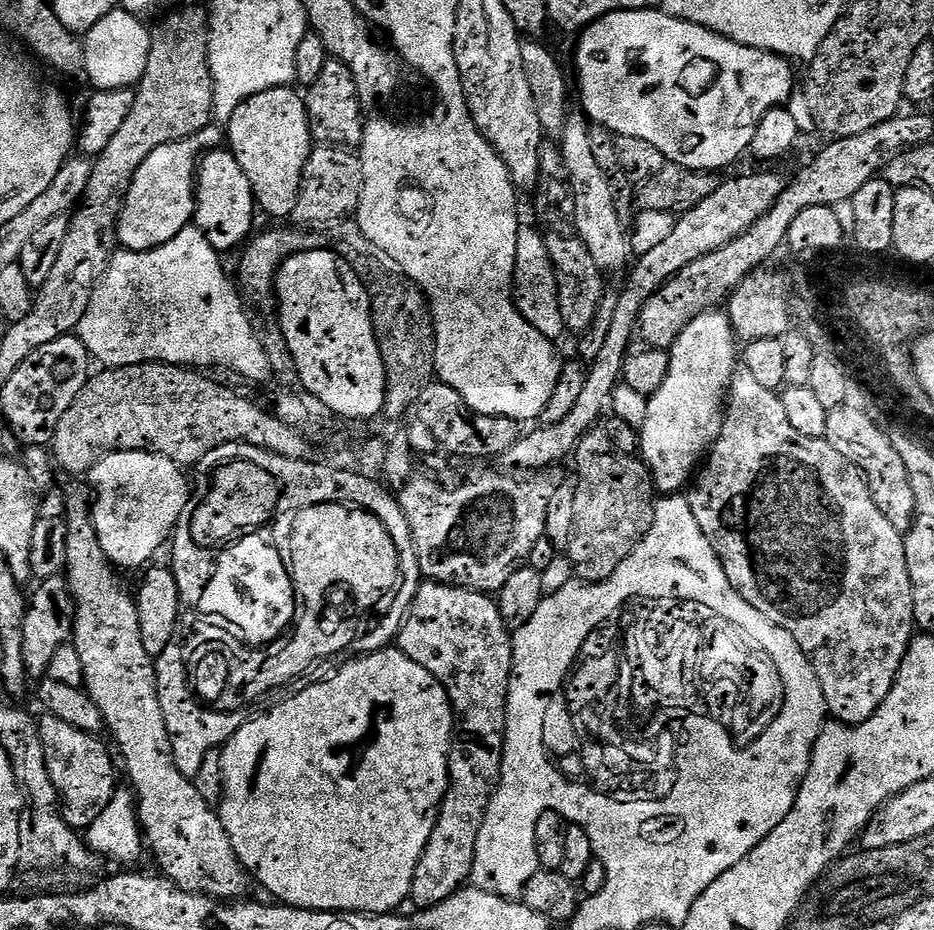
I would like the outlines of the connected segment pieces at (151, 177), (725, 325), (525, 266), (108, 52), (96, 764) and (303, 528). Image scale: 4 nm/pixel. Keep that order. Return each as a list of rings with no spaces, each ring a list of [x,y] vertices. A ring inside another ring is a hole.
[[[216,126],[203,128],[185,140],[158,146],[134,174],[134,182],[124,199],[116,239],[127,251],[148,252],[170,242],[196,215],[196,170],[206,152],[219,149],[226,136]]]
[[[720,310],[703,312],[694,318],[682,330],[682,334],[674,341],[670,349],[670,370],[666,374],[666,382],[653,396],[648,397],[646,422],[639,431],[639,455],[652,474],[652,481],[664,494],[676,494],[684,483],[693,479],[694,473],[701,467],[707,457],[712,443],[718,438],[724,421],[724,409],[728,395],[728,384],[732,374],[738,367],[738,341],[732,330],[732,323]]]
[[[522,224],[518,232],[515,274],[513,276],[513,297],[516,308],[548,340],[556,342],[565,336],[567,328],[562,320],[560,308],[559,275],[552,263],[549,241],[532,226]]]
[[[113,10],[104,16],[83,37],[84,65],[92,88],[101,92],[119,88],[135,89],[146,74],[150,62],[152,33],[136,16],[127,16],[124,10]]]
[[[44,714],[39,717],[40,734],[46,756],[46,767],[50,780],[60,799],[60,810],[64,820],[75,830],[86,830],[106,810],[110,798],[117,790],[116,768],[112,756],[99,735],[78,730],[62,718]]]
[[[315,504],[314,506],[306,506],[305,508],[295,509],[291,513],[292,521],[287,521],[283,536],[280,537],[278,543],[280,545],[280,553],[284,559],[284,565],[288,567],[288,572],[295,579],[294,588],[297,596],[300,597],[298,602],[297,618],[300,621],[300,636],[296,636],[296,644],[300,644],[300,648],[304,648],[304,660],[313,660],[315,665],[319,665],[320,661],[329,658],[336,658],[343,648],[351,649],[358,639],[358,633],[361,631],[359,616],[364,616],[380,599],[383,601],[396,588],[400,582],[400,554],[401,549],[396,548],[396,540],[392,537],[392,532],[387,528],[385,521],[377,516],[375,512],[369,512],[367,508],[357,508],[350,504]]]

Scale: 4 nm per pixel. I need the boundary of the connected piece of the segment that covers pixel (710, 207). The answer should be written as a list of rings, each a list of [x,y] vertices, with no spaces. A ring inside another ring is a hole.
[[[756,172],[753,176],[736,176],[733,180],[725,179],[714,190],[714,194],[710,194],[710,198],[698,202],[694,210],[683,213],[677,219],[674,231],[665,241],[661,242],[655,250],[650,250],[650,254],[639,257],[631,265],[627,273],[628,281],[620,288],[620,297],[618,306],[615,307],[610,334],[607,335],[598,358],[594,359],[587,369],[582,394],[579,395],[578,402],[570,414],[567,414],[562,422],[544,427],[536,426],[533,432],[525,431],[520,440],[514,442],[510,450],[506,450],[502,458],[503,463],[508,463],[509,465],[505,465],[512,470],[548,470],[544,468],[566,459],[567,456],[569,459],[575,453],[581,438],[601,423],[606,409],[612,403],[614,390],[622,383],[624,363],[633,347],[632,339],[634,341],[637,339],[640,315],[646,302],[667,280],[673,280],[682,269],[690,266],[690,262],[706,254],[714,254],[714,250],[722,250],[722,246],[746,234],[746,230],[750,230],[750,226],[754,226],[754,222],[758,222],[758,218],[762,218],[769,212],[774,202],[778,202],[785,187],[785,177],[780,177],[776,172]]]

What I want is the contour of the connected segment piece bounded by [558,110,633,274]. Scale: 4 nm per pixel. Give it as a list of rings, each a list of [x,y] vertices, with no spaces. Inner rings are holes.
[[[569,111],[564,133],[558,138],[558,147],[568,175],[568,189],[574,197],[574,225],[576,224],[576,232],[580,235],[579,243],[588,251],[601,273],[623,273],[630,264],[628,256],[633,255],[630,236],[626,226],[624,230],[625,221],[616,209],[616,199],[610,190],[610,182],[594,159],[590,147],[590,121],[583,111]]]

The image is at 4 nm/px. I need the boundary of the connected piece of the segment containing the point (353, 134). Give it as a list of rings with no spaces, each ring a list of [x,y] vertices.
[[[328,59],[322,74],[318,74],[318,82],[307,85],[306,103],[313,141],[337,148],[359,149],[364,137],[366,112],[360,102],[358,86],[354,84],[354,74],[341,60]]]

